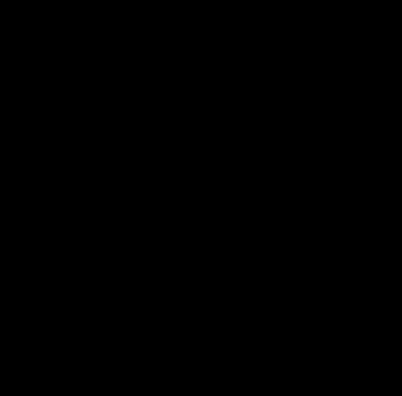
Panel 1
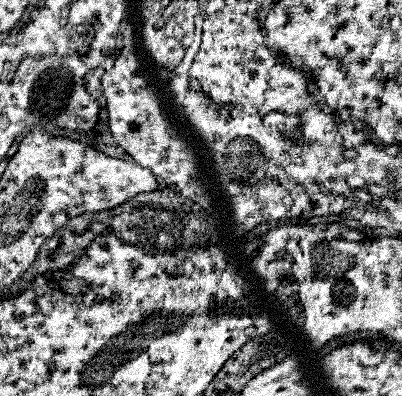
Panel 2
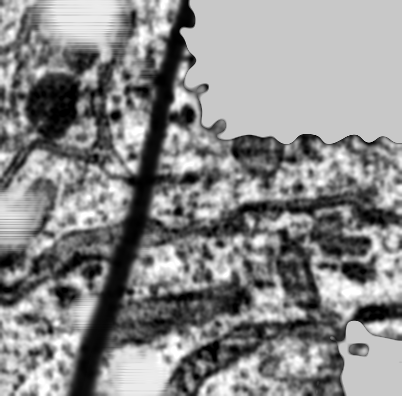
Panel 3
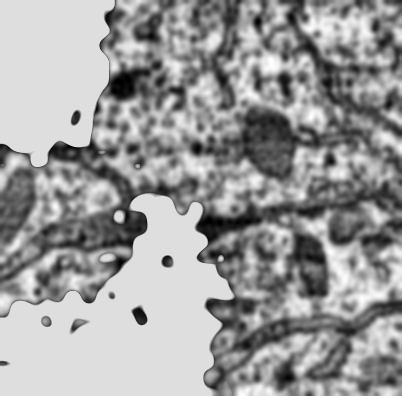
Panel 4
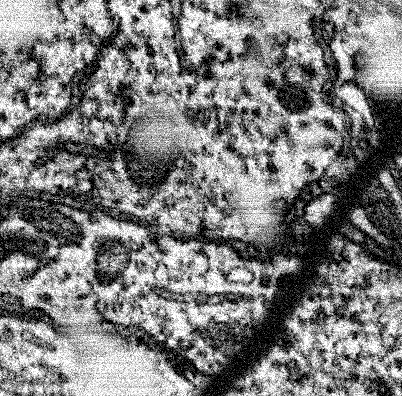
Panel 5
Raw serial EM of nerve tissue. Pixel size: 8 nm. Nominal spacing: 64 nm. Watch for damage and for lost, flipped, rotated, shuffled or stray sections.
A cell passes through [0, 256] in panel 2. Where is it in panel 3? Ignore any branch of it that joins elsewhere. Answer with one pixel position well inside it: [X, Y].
[51, 195]

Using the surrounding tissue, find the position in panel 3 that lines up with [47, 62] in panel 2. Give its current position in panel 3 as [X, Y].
[47, 76]

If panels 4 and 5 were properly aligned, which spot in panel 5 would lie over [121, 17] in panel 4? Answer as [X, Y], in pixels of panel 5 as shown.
[294, 28]

